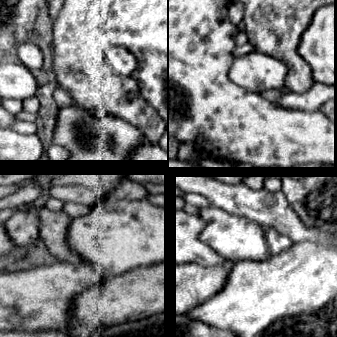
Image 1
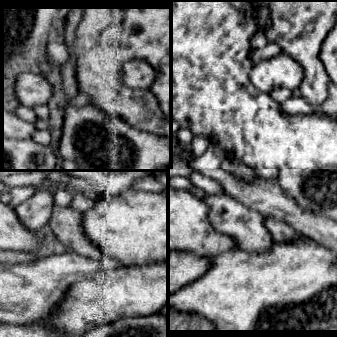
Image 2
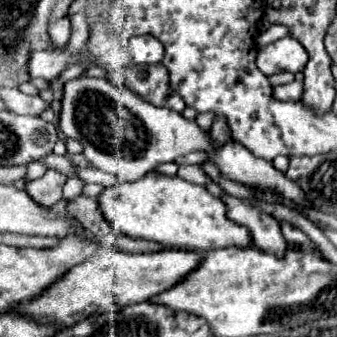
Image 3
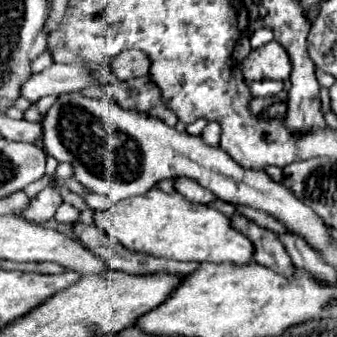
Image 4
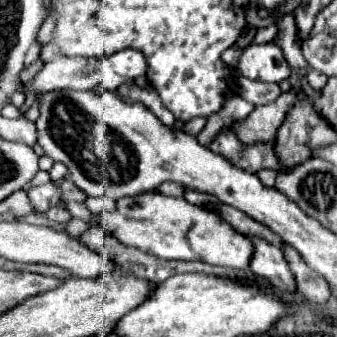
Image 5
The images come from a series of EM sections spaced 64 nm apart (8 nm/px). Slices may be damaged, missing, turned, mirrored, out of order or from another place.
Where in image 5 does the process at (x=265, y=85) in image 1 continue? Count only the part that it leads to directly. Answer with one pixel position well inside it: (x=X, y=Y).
(x=266, y=63)

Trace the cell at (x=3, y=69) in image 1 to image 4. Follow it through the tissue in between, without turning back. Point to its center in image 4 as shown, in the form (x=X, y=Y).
(x=65, y=77)

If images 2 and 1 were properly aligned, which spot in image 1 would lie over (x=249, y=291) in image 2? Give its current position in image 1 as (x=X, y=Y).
(x=253, y=307)

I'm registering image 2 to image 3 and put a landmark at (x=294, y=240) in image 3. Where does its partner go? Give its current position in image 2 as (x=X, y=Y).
(x=288, y=246)

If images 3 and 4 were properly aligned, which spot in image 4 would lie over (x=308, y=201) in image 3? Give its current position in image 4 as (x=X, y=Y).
(x=302, y=209)

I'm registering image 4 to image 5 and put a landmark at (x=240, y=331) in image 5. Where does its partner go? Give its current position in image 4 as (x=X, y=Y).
(x=249, y=328)

